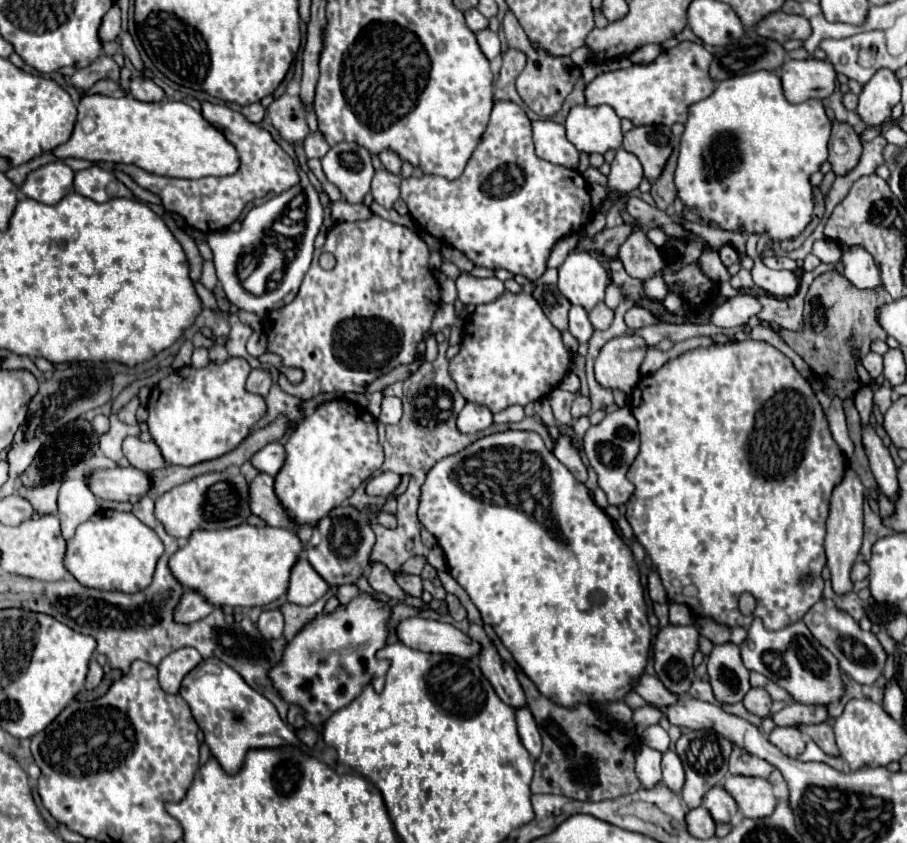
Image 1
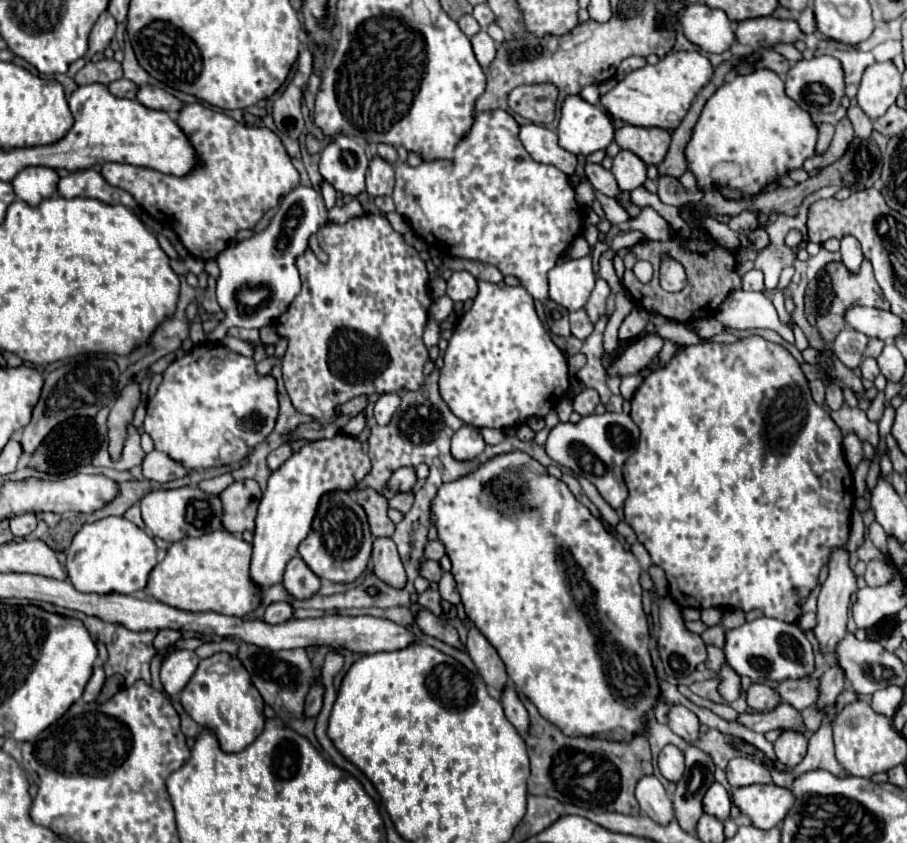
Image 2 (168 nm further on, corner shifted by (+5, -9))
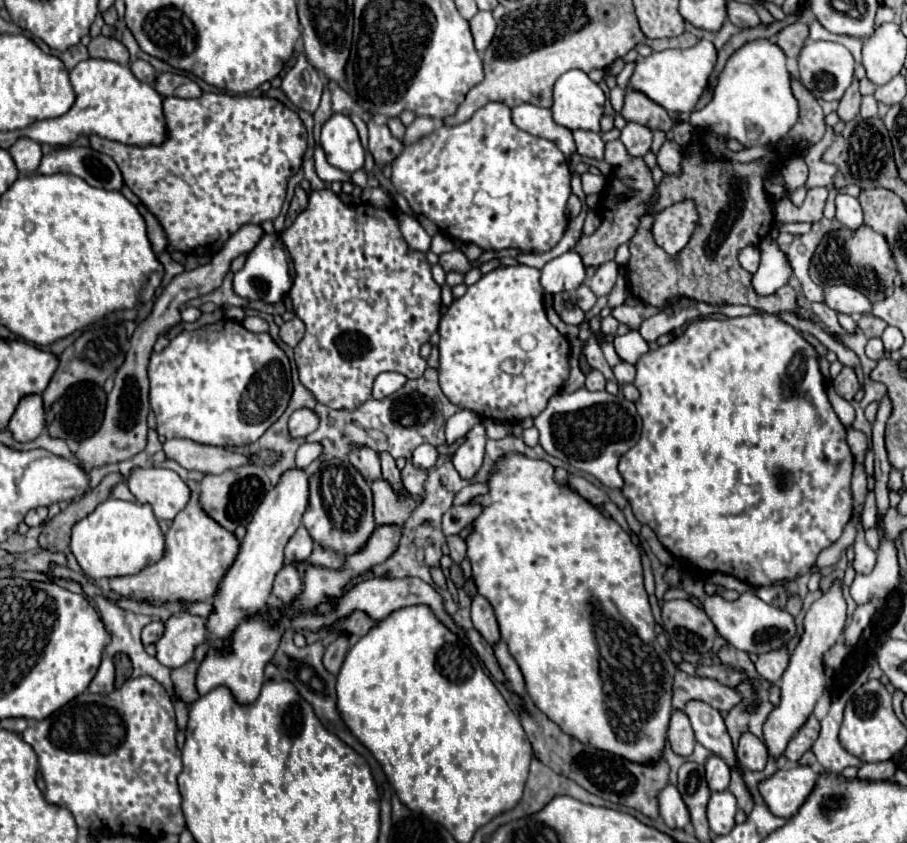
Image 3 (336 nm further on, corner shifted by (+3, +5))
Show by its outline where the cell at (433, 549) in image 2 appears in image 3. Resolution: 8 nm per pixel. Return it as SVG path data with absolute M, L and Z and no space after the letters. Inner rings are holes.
M463 504L463 506L453 506L445 516L443 516L443 532L447 536L459 534L465 526L469 526L479 514L481 514L481 504Z

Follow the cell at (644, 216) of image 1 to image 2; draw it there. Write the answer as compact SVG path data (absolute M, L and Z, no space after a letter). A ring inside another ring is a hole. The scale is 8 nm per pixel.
M587 164L585 174L597 192L601 192L613 200L619 200L621 190L619 190L619 186L617 186L617 182L609 170L605 170L601 164Z

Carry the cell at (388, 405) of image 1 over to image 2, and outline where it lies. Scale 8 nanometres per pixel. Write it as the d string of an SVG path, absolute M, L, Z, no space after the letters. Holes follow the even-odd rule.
M383 394L377 402L375 402L375 420L379 426L387 426L395 414L395 410L399 408L399 394Z

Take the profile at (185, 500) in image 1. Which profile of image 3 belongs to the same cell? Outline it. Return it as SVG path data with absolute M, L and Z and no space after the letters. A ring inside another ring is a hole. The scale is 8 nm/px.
M133 468L127 476L127 486L137 502L151 504L159 520L173 520L189 502L189 488L173 470Z

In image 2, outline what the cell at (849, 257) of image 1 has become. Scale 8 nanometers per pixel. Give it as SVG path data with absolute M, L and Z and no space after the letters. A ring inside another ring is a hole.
M847 236L841 240L841 262L845 264L845 268L851 272L851 274L857 274L861 264L863 264L863 252L861 252L861 246L855 238Z

